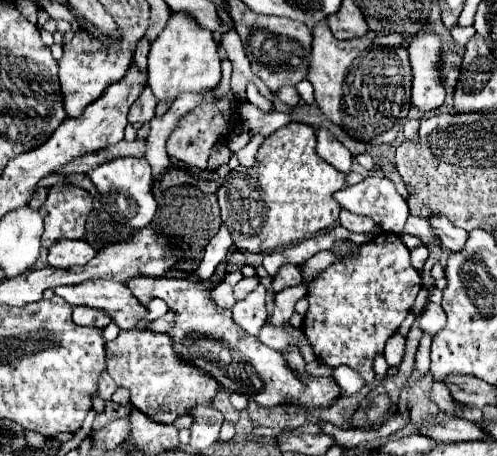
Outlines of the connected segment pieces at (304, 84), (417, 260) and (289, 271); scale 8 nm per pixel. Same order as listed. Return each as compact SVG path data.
M304 79L296 85L296 88L300 94L300 97L305 101L306 104L311 105L314 103L314 89L312 84Z
M424 244L412 248L412 250L410 250L410 258L412 258L412 266L414 266L416 270L422 270L424 262L428 260L428 248L426 248Z
M284 264L284 266L280 266L278 274L274 276L272 288L274 288L274 292L278 292L278 290L282 290L284 286L294 286L294 284L300 284L300 282L302 282L302 276L300 276L298 266L294 266L294 264Z

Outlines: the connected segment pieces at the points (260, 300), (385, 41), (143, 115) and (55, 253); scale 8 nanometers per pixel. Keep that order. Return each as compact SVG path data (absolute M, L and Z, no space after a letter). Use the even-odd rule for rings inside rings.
M258 286L250 296L246 296L246 300L236 302L232 314L234 322L240 328L250 332L252 336L258 336L260 328L268 322L268 312L264 304L264 286Z
M389 34L388 36L376 38L373 44L378 46L399 46L406 44L406 38L400 36L400 34Z
M146 86L142 90L142 94L138 96L138 100L130 106L130 112L128 112L128 122L130 124L146 124L154 118L154 108L156 108L156 100L154 100L154 94L150 92L150 88Z
M58 240L50 246L48 252L48 264L54 268L88 264L98 254L86 240Z

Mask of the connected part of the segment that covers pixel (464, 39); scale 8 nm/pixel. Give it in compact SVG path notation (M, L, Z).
M456 26L454 30L451 30L452 38L459 44L465 46L470 42L470 38L476 34L476 30L472 26L468 28L462 28L462 26Z

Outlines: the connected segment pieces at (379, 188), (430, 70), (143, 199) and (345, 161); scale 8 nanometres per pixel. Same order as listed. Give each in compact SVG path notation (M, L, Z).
M368 176L368 178L364 178L360 184L346 186L346 188L342 188L342 190L338 190L338 192L334 194L334 200L336 200L342 208L346 208L348 212L352 212L352 214L372 218L384 232L402 234L404 222L406 222L406 218L410 216L410 210L408 210L406 200L398 194L394 182L392 182L390 178L386 178L386 176Z
M420 32L408 46L412 66L412 104L420 110L436 110L444 102L444 88L436 72L440 40Z
M118 158L112 162L106 162L94 170L88 172L92 182L102 194L102 208L112 214L116 222L128 224L132 228L144 228L152 222L156 214L156 200L150 192L152 188L152 170L146 158Z
M318 130L318 146L316 152L322 160L326 160L328 164L332 164L338 172L348 174L352 168L352 154L348 152L348 148L344 148L330 132L326 130Z

